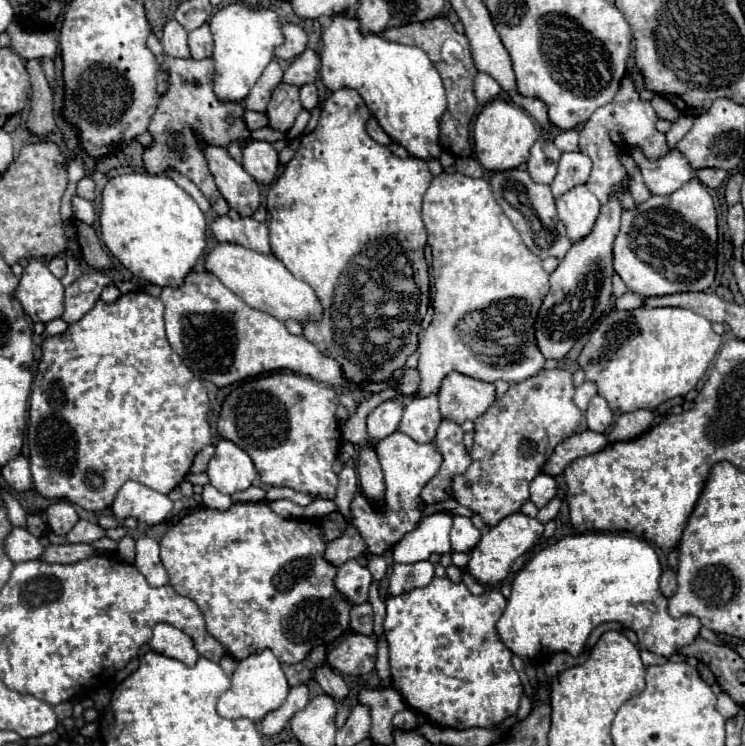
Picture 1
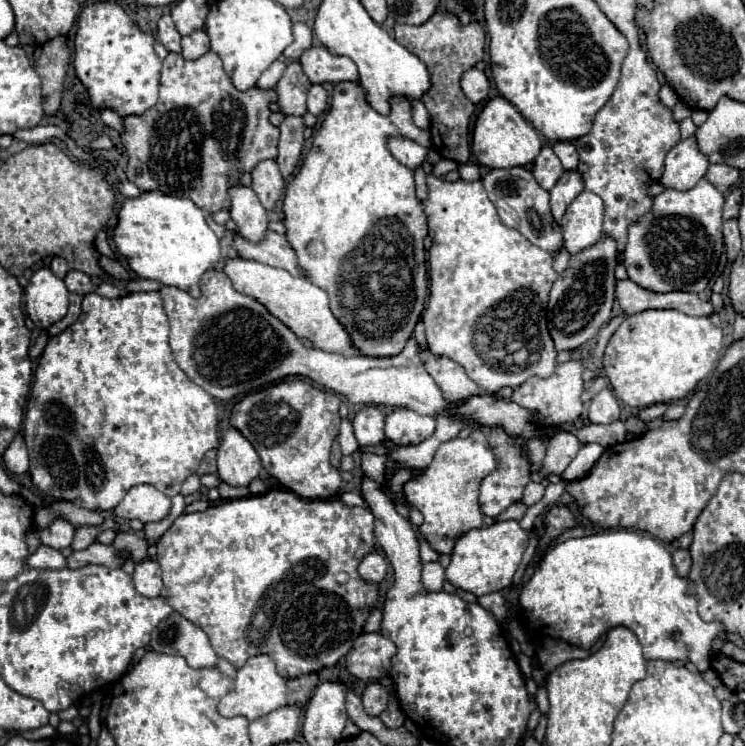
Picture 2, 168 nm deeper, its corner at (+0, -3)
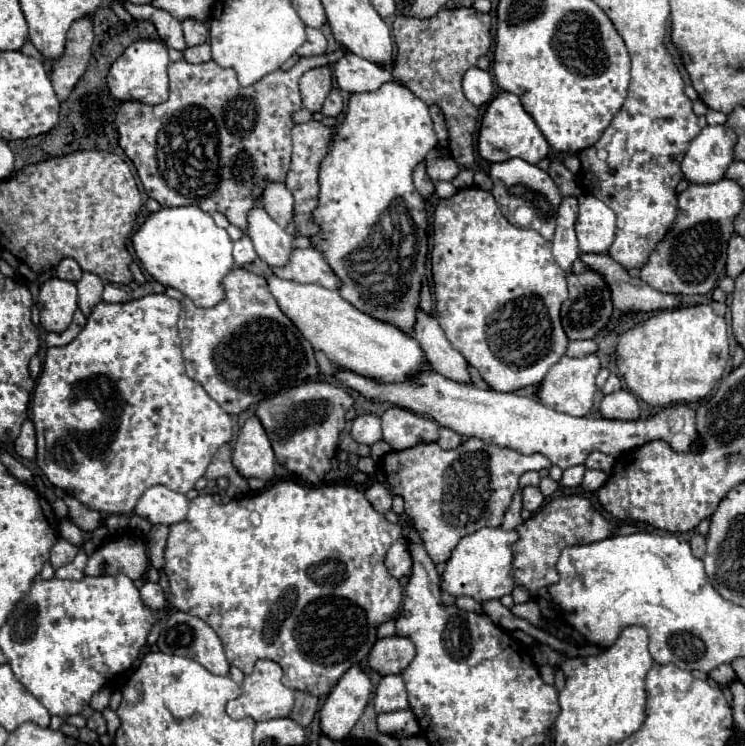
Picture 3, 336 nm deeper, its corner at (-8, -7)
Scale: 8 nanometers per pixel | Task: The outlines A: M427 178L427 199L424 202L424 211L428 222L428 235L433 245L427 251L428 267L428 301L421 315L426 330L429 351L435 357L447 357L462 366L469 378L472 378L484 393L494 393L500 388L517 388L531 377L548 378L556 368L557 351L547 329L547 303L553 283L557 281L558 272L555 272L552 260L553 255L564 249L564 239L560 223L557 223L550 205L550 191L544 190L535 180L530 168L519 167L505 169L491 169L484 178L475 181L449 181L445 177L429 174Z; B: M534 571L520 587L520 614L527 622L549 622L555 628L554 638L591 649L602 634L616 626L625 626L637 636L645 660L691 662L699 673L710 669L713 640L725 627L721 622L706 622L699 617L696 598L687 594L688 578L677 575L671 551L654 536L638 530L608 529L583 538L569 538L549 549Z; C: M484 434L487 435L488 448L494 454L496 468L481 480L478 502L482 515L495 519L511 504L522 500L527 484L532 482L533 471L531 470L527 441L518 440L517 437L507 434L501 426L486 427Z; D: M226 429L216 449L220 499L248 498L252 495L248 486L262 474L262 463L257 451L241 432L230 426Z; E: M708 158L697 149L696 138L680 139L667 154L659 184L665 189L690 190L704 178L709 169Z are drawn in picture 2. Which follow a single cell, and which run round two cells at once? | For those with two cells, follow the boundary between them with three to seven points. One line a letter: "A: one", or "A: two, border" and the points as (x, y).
A: two, border (482, 179), (482, 186), (498, 216), (510, 227), (518, 229), (534, 245), (552, 255)
B: one
C: one
D: two, border (220, 483), (224, 482), (228, 485), (247, 487)
E: one

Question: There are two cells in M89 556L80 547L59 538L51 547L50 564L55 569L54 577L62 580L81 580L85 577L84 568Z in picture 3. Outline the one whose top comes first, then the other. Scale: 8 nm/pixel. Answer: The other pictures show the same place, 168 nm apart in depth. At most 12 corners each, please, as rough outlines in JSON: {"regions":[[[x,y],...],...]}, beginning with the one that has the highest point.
{"regions":[[[60,537],[51,547],[51,566],[73,562],[79,546]],[[81,545],[73,562],[55,569],[54,577],[81,580],[89,556]]]}

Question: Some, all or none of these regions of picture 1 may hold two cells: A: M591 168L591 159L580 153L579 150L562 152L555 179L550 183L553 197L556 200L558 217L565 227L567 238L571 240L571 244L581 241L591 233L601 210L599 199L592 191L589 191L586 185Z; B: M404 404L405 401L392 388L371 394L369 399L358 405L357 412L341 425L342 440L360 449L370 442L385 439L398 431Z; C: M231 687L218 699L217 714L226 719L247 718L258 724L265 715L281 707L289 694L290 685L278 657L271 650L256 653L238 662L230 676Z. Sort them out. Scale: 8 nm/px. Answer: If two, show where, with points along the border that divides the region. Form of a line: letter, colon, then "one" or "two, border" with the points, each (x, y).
A: two, border (585, 184), (573, 186), (556, 200)
B: two, border (398, 397), (388, 397), (383, 400), (366, 417), (365, 430), (372, 441)
C: one

